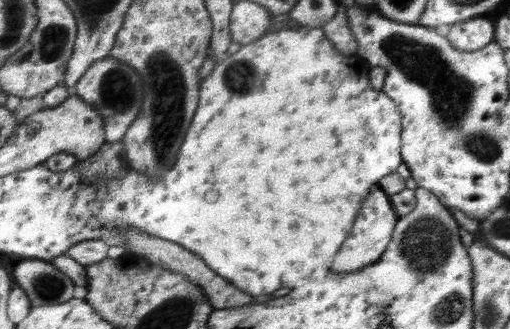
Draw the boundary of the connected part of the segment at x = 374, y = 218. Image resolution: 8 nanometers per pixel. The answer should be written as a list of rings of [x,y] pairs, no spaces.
[[[378,184],[375,185],[373,191],[367,196],[367,201],[363,203],[363,209],[357,215],[357,221],[353,225],[351,235],[347,237],[347,241],[343,243],[339,253],[335,255],[331,271],[351,273],[352,271],[365,269],[367,266],[379,261],[379,257],[383,255],[387,244],[391,241],[397,220],[398,215],[391,205],[389,195]]]

